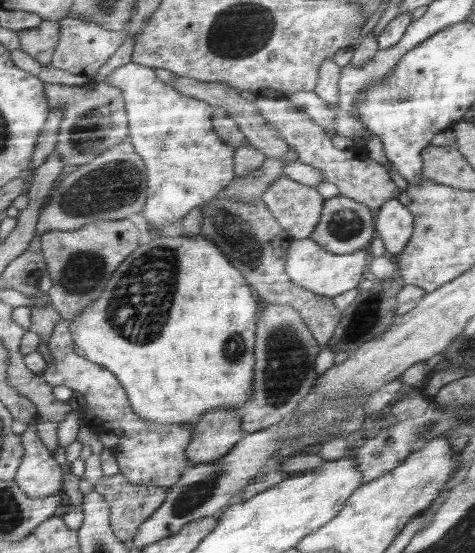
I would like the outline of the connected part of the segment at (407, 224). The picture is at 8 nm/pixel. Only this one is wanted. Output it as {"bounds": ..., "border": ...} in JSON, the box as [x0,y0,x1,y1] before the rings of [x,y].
{"bounds":[375,199,414,257],"border":[[[396,199],[390,200],[375,215],[376,237],[384,241],[387,256],[397,257],[410,241],[414,229],[412,212]]]}

